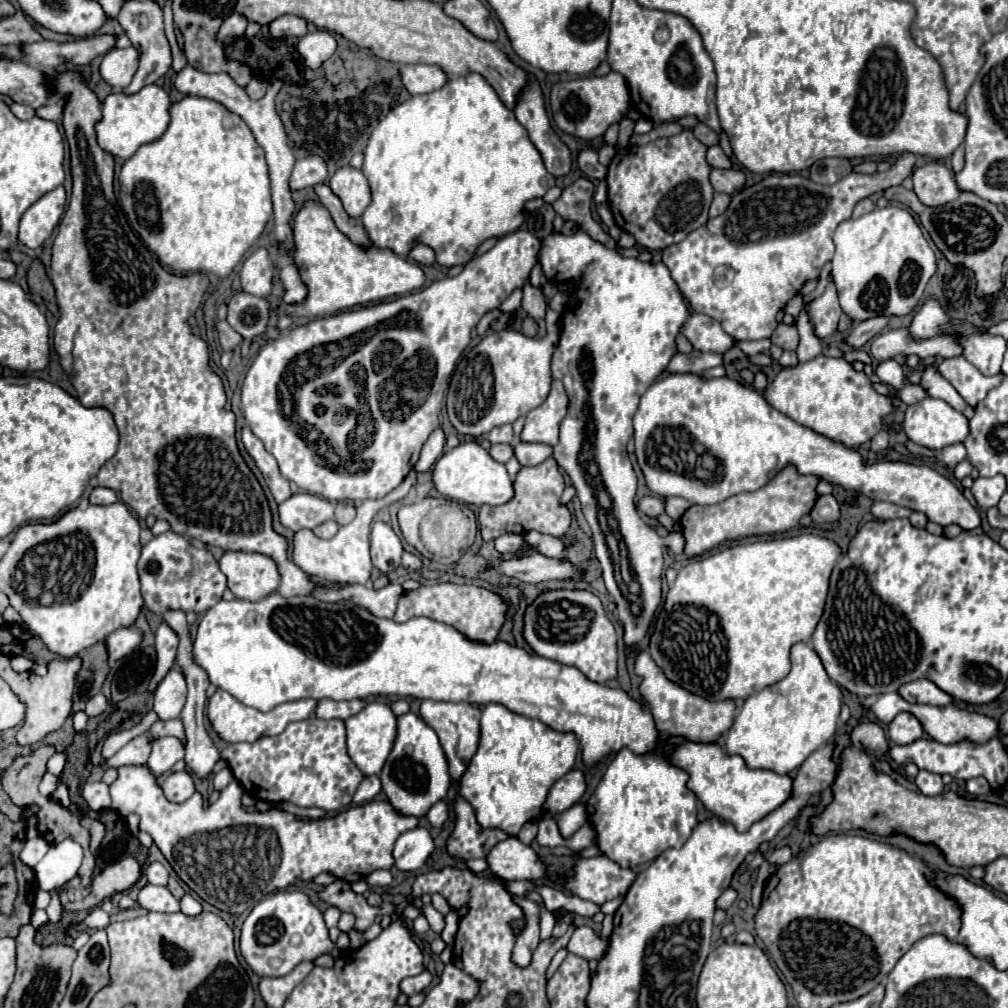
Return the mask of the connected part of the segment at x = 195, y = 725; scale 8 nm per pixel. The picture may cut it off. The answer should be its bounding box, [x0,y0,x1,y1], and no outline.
[163,611,219,781]

